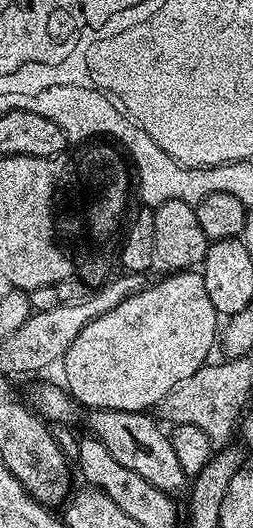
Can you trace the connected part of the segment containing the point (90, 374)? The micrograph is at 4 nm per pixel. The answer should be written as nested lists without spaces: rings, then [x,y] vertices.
[[[197,270],[175,271],[165,277],[167,279],[151,282],[140,293],[120,301],[120,305],[104,313],[104,317],[96,317],[96,321],[84,325],[80,337],[72,341],[66,356],[60,361],[60,368],[66,374],[64,386],[75,404],[82,406],[83,403],[86,409],[95,411],[149,412],[157,408],[163,397],[180,385],[180,381],[206,366],[220,331],[220,316],[212,305],[212,297],[208,297],[208,289],[204,289],[204,281]]]

